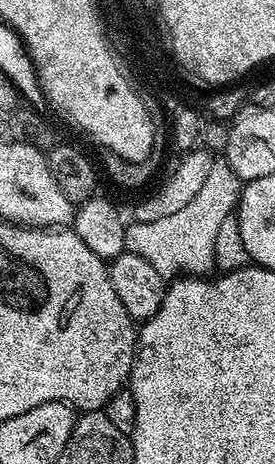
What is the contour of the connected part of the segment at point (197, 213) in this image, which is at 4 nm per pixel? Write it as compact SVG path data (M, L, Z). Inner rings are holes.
M225 158L214 159L200 191L180 211L158 220L143 222L133 220L126 225L125 250L144 257L153 268L157 268L157 272L160 272L165 280L178 277L179 256L187 258L185 252L191 250L189 246L191 234L203 234L203 230L215 230L215 233L221 236L226 227L227 218L230 214L232 217L238 207L242 187L242 179L233 172L227 160Z

